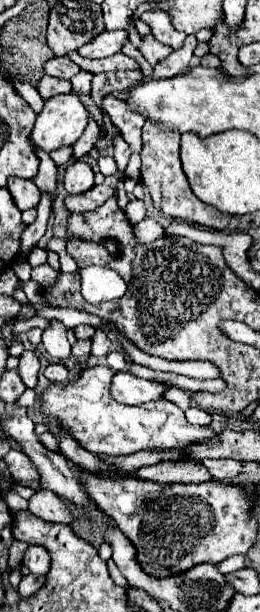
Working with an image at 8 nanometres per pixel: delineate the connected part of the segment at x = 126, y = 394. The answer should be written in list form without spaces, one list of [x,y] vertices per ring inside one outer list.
[[[118,371],[112,377],[110,397],[124,405],[140,405],[146,401],[156,401],[168,387],[158,381],[148,381],[130,375],[128,371]]]

